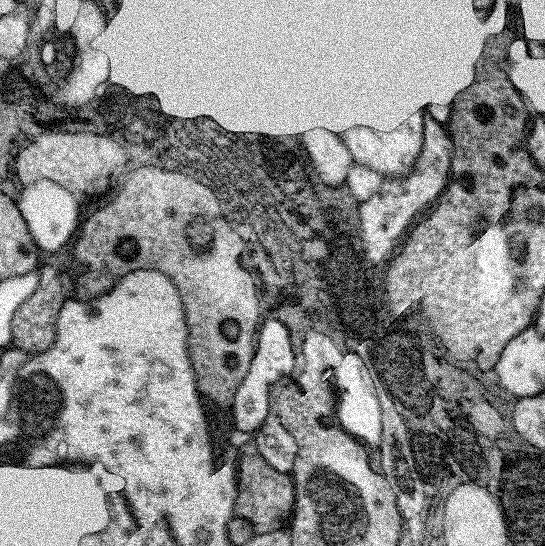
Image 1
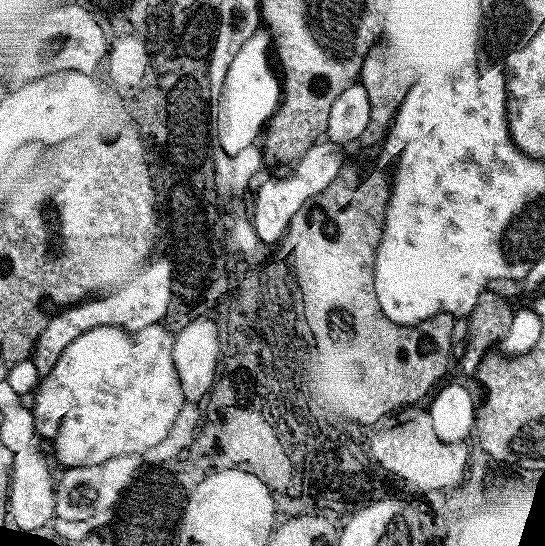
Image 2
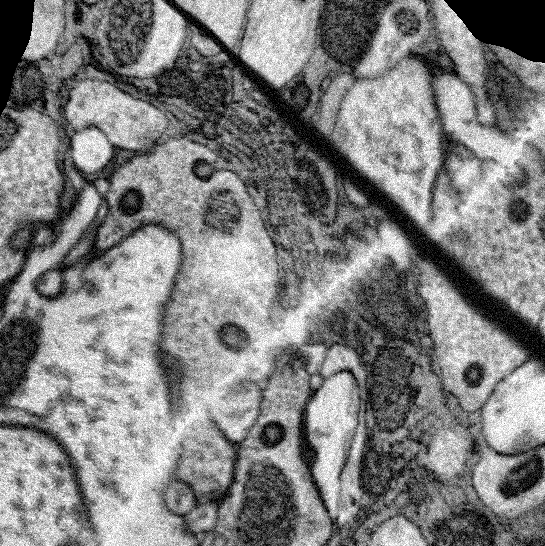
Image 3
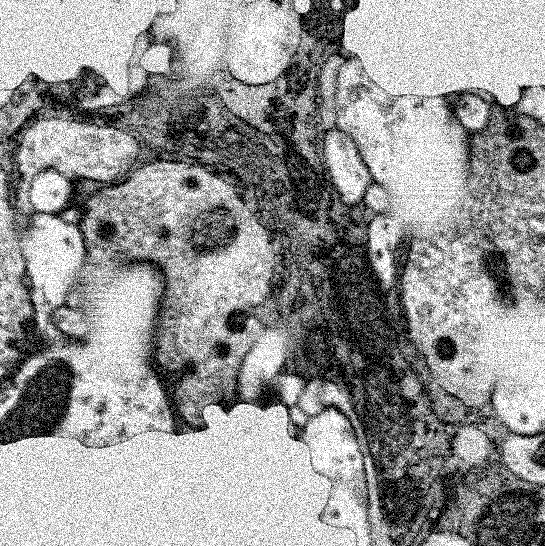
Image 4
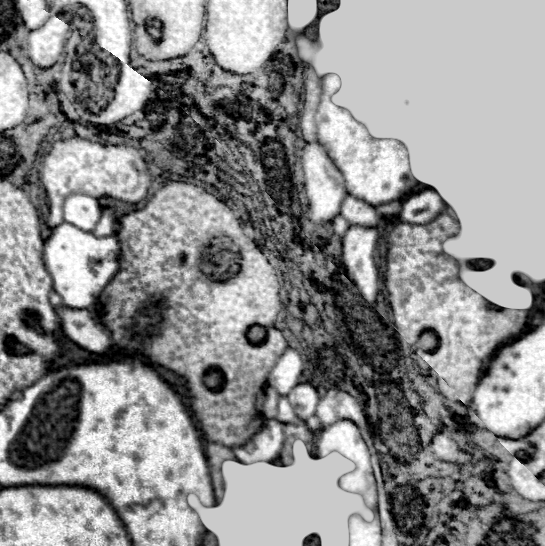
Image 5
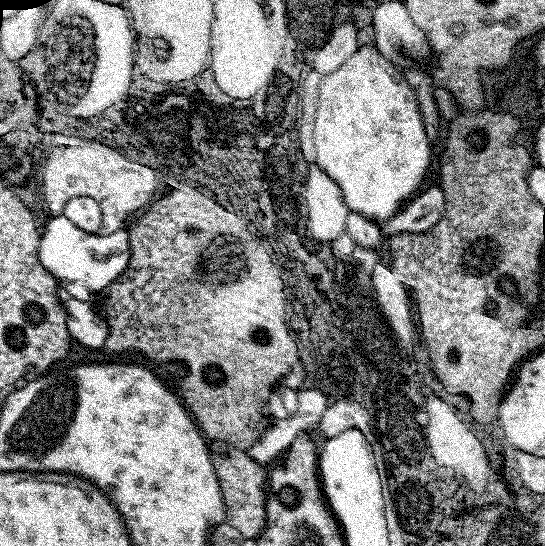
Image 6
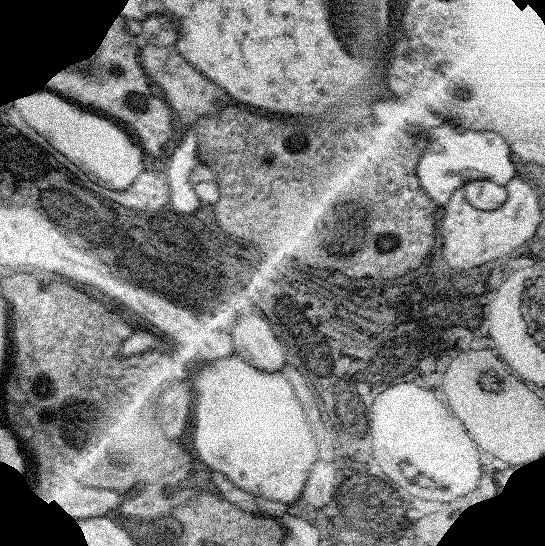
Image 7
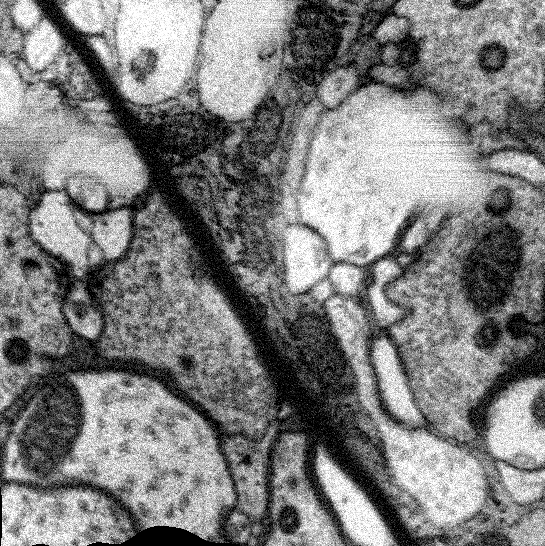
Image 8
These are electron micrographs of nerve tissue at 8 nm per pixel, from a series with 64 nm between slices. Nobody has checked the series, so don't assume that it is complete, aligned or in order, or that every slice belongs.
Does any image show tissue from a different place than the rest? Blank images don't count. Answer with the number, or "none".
none

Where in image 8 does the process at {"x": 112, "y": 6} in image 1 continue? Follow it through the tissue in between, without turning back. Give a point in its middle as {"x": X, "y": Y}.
{"x": 161, "y": 23}

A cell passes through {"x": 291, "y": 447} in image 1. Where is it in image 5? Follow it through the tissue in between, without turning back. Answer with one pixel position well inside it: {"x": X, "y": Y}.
{"x": 263, "y": 449}

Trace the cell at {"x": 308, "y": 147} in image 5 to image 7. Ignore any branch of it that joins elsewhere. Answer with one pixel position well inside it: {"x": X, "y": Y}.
{"x": 258, "y": 345}

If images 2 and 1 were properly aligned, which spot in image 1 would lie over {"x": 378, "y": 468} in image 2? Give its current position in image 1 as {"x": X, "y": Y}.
{"x": 105, "y": 141}

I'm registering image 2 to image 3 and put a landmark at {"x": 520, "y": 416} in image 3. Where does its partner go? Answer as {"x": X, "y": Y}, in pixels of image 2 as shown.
{"x": 62, "y": 96}

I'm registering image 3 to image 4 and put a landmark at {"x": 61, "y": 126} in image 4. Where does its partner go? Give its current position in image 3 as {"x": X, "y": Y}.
{"x": 101, "y": 95}

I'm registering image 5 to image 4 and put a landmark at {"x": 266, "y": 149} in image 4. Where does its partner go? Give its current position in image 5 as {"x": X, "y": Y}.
{"x": 243, "y": 146}

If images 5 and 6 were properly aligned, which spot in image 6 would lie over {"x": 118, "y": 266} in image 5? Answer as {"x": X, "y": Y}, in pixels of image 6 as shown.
{"x": 121, "y": 262}

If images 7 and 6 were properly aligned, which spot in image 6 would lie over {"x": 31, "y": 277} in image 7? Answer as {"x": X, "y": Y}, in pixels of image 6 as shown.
{"x": 469, "y": 413}

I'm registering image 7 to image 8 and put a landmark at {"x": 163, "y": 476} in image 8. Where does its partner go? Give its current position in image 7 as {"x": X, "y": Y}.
{"x": 246, "y": 29}

